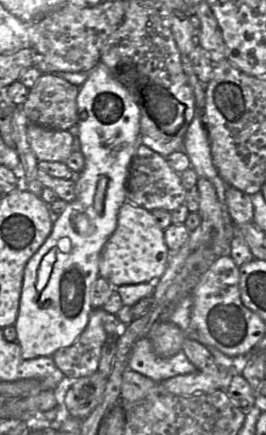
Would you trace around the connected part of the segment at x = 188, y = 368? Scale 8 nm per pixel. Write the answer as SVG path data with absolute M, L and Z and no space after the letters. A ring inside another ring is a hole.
M147 337L139 339L134 344L127 367L155 382L162 382L177 375L196 371L196 367L182 351L170 358L158 357Z

